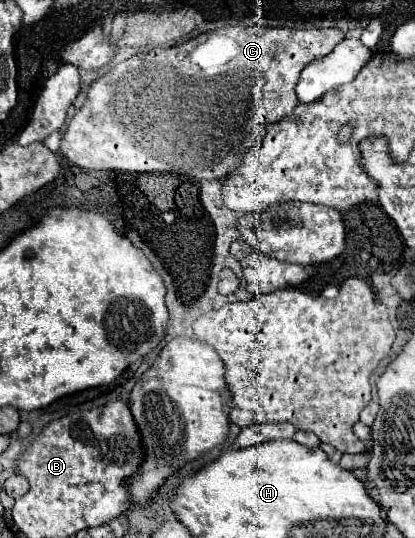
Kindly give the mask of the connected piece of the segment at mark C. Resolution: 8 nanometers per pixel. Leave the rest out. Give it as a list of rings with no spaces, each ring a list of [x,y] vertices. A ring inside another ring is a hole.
[[[224,27],[202,33],[174,47],[158,47],[112,65],[96,79],[84,105],[68,123],[60,153],[82,169],[110,169],[132,173],[186,173],[196,179],[222,179],[264,137],[266,125],[292,113],[298,105],[294,87],[300,71],[314,59],[328,55],[344,33],[330,29]]]

